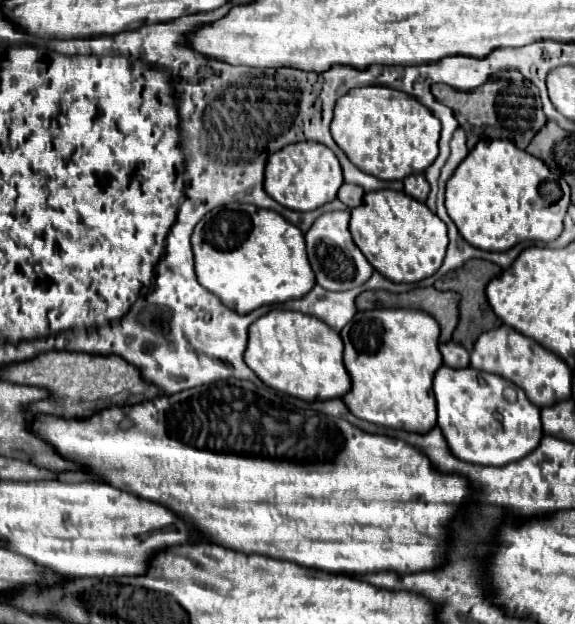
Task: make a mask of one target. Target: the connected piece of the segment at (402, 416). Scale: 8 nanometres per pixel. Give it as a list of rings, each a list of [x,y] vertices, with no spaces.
[[[372,309],[358,311],[354,319],[342,329],[344,339],[344,363],[352,377],[352,389],[344,395],[344,403],[358,419],[404,429],[414,433],[426,433],[436,425],[436,401],[432,391],[434,373],[442,367],[442,355],[438,351],[440,327],[438,321],[418,309]]]

